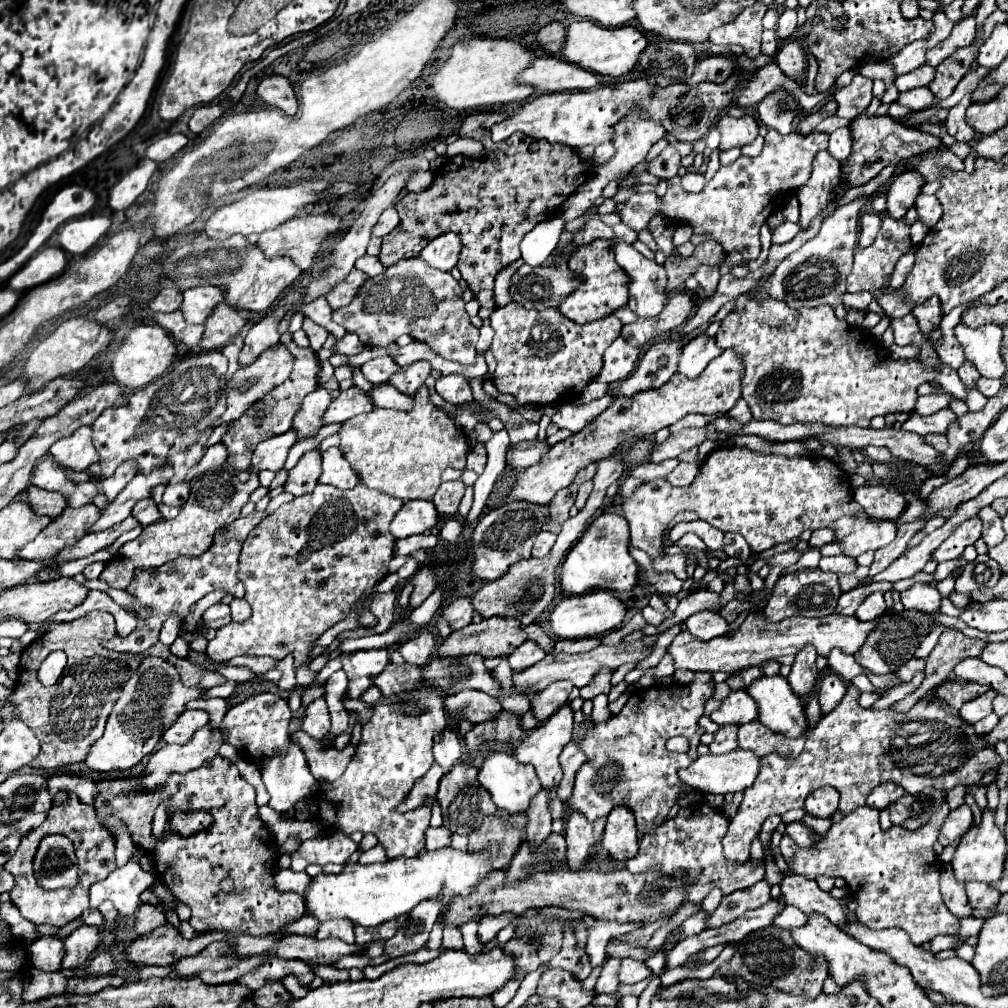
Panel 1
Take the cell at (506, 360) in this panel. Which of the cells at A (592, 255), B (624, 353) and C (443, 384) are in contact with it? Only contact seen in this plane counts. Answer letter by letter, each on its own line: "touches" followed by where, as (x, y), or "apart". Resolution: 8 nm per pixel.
A: touches (582, 323)
B: touches (603, 354)
C: apart

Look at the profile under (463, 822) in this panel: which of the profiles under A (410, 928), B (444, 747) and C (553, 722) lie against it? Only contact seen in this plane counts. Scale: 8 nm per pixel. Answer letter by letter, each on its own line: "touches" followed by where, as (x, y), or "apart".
A: apart
B: touches (452, 767)
C: apart

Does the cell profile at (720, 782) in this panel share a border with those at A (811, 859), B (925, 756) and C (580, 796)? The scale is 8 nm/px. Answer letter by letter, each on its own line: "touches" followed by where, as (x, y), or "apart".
A: apart
B: touches (757, 775)
C: touches (683, 768)

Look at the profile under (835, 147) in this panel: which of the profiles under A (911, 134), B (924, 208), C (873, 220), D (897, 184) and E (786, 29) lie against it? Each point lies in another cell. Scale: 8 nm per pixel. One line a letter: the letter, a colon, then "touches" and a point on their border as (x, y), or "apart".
A: touches (852, 143)
B: apart
C: apart
D: apart
E: apart

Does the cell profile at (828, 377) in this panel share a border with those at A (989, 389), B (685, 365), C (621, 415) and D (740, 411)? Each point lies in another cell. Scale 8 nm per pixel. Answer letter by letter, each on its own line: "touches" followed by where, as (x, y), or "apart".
A: touches (980, 392)
B: touches (717, 344)
C: touches (741, 367)
D: touches (748, 406)

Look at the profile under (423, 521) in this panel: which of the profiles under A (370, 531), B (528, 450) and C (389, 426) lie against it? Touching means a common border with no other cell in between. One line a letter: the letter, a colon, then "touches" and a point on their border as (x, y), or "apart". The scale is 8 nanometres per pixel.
A: touches (391, 521)
B: apart
C: touches (417, 498)

